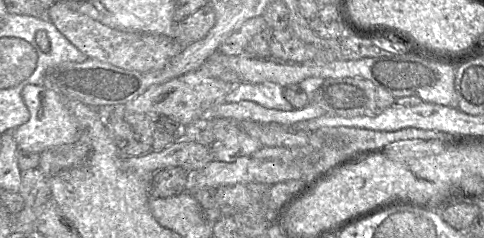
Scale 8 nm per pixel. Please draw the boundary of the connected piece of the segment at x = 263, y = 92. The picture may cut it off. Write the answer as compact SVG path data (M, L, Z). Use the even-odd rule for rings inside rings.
M270 82L251 84L239 83L225 97L224 102L250 101L268 109L291 111L294 108L285 99L283 87Z

